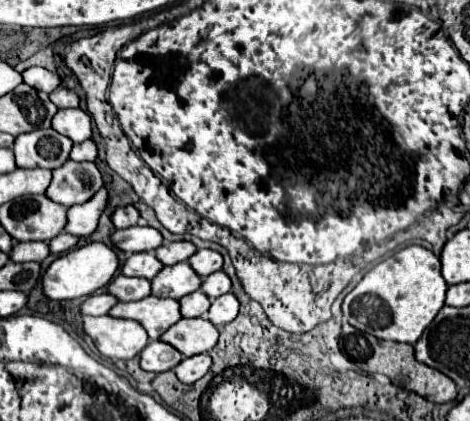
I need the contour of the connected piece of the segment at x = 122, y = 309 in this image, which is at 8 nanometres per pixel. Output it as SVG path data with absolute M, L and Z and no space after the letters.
M156 295L144 297L140 301L118 303L110 313L112 317L126 317L142 323L152 341L182 319L180 303L176 299L162 299Z

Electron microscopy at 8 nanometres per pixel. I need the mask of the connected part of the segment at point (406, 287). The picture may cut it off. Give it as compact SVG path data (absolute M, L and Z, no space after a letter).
M410 245L380 261L362 277L342 303L344 319L378 339L414 345L444 307L446 289L448 285L440 273L438 257L420 245Z

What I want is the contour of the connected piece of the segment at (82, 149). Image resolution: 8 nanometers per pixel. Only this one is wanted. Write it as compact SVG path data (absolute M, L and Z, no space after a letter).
M92 139L76 143L70 153L70 159L74 161L96 161L96 157L98 157L98 147Z

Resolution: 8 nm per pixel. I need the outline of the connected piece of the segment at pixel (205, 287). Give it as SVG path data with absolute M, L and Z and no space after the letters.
M216 271L212 275L208 275L204 281L202 281L202 287L200 287L210 299L216 299L224 293L228 293L232 289L232 281L230 277L224 273L224 271Z

